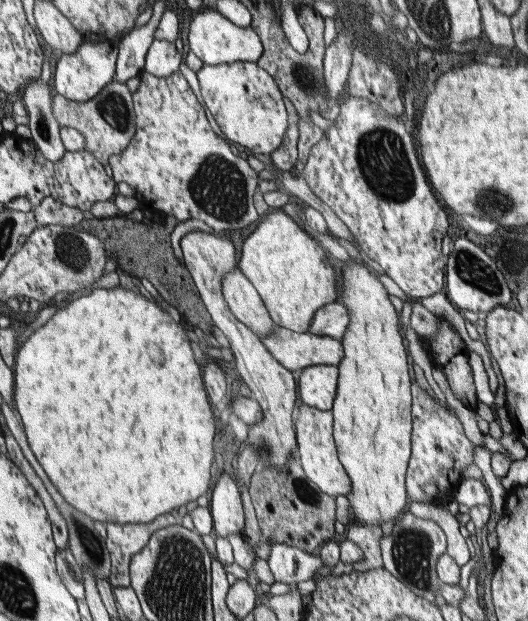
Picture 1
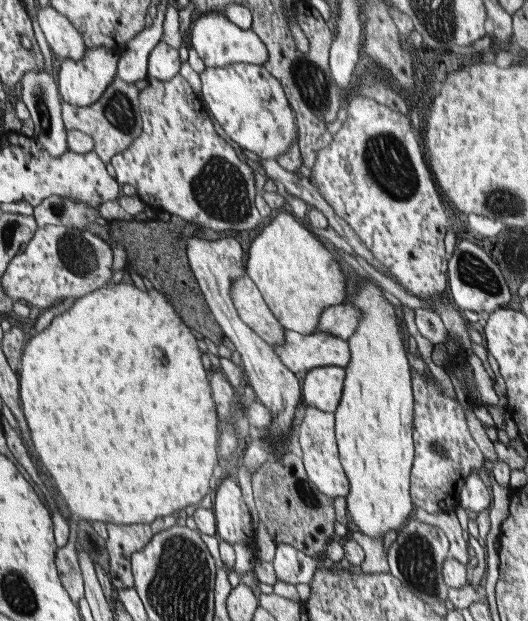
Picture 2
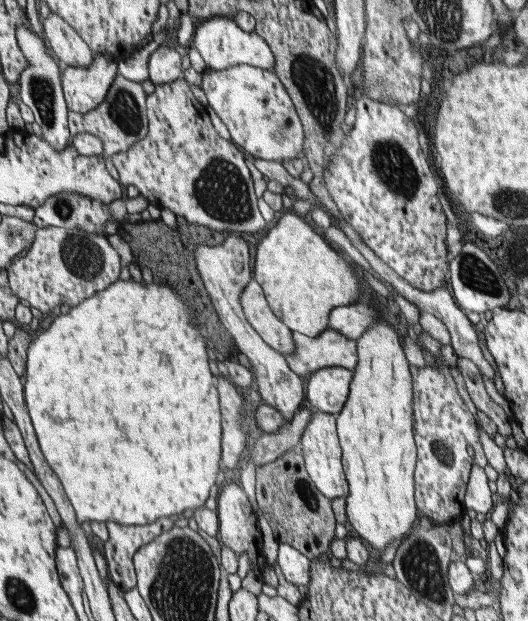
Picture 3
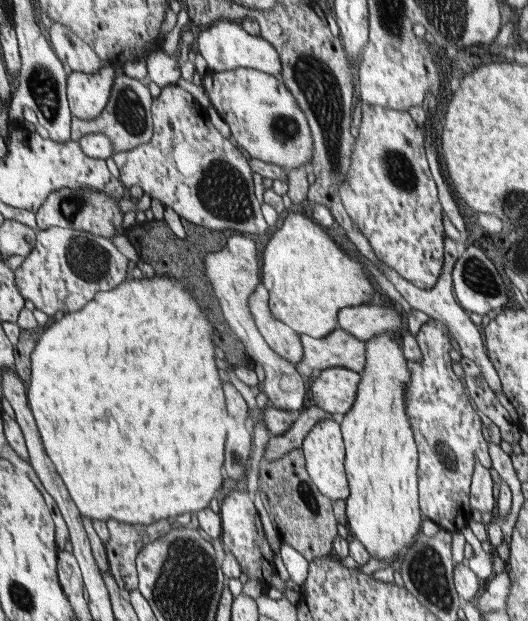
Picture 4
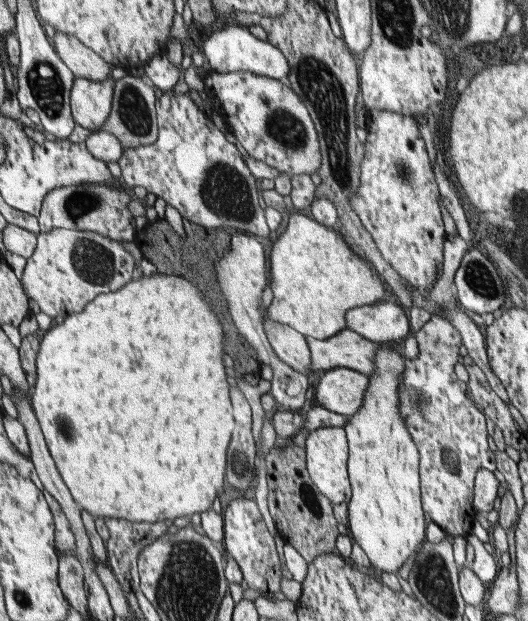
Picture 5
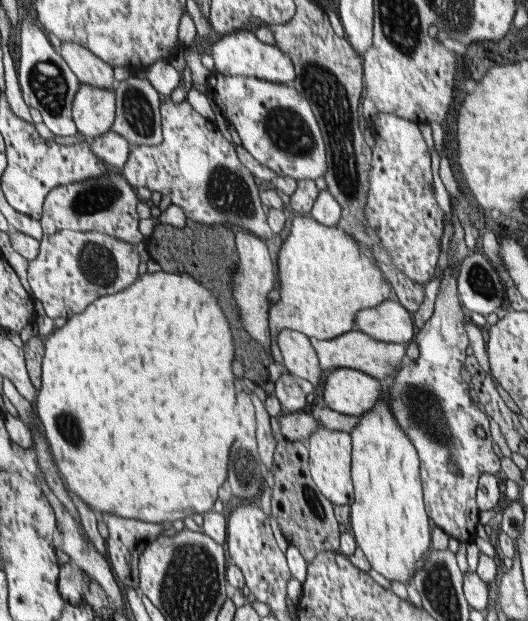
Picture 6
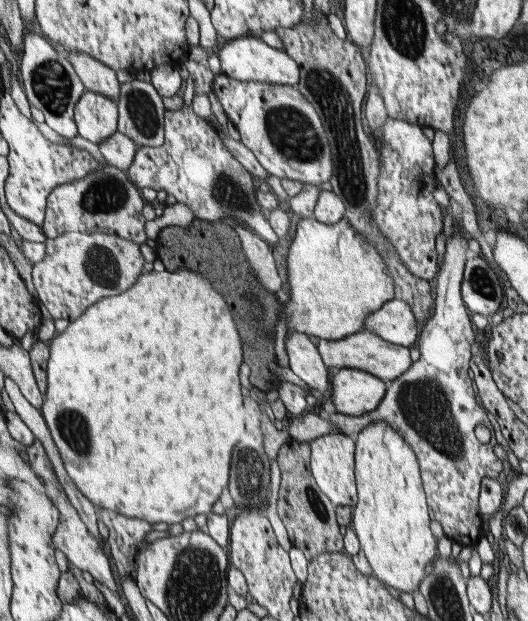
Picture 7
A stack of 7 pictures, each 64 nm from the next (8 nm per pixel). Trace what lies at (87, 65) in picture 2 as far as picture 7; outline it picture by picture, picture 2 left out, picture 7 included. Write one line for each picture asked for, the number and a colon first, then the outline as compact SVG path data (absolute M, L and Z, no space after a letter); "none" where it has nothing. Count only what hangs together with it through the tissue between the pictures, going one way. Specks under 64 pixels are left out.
3: M95 52L89 66L67 64L61 72L61 94L67 110L87 114L95 110L115 82L115 60L107 52Z
4: M103 62L103 66L93 74L77 70L67 74L65 98L71 116L85 120L97 118L103 112L103 106L107 106L107 98L111 98L111 88L115 84L113 76L115 70L111 68L111 62Z
5: M111 74L105 80L89 80L75 76L69 90L71 118L85 130L95 130L105 122L111 110L111 98L115 96Z
6: M81 82L71 100L71 118L85 140L107 134L115 118L113 88L99 88Z
7: M87 90L79 96L73 108L73 122L77 128L77 136L89 140L91 144L101 144L111 134L115 134L115 126L119 124L119 106L117 100L95 94Z

